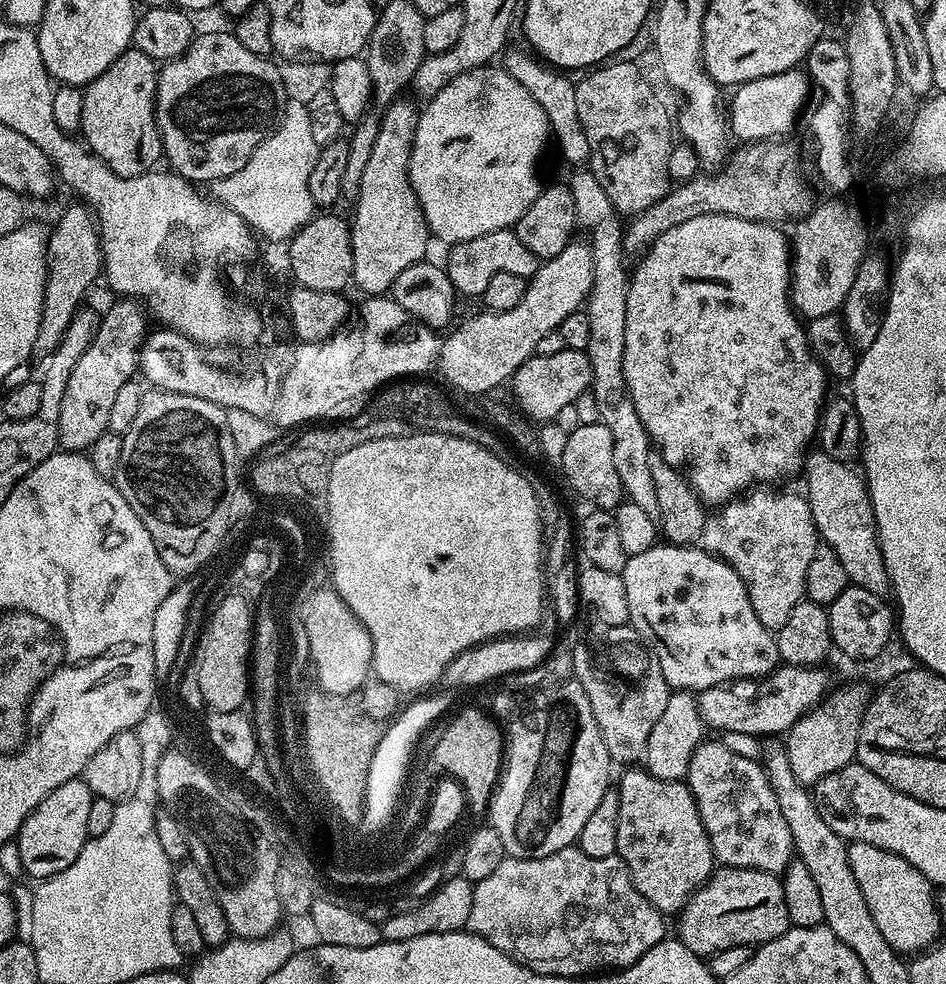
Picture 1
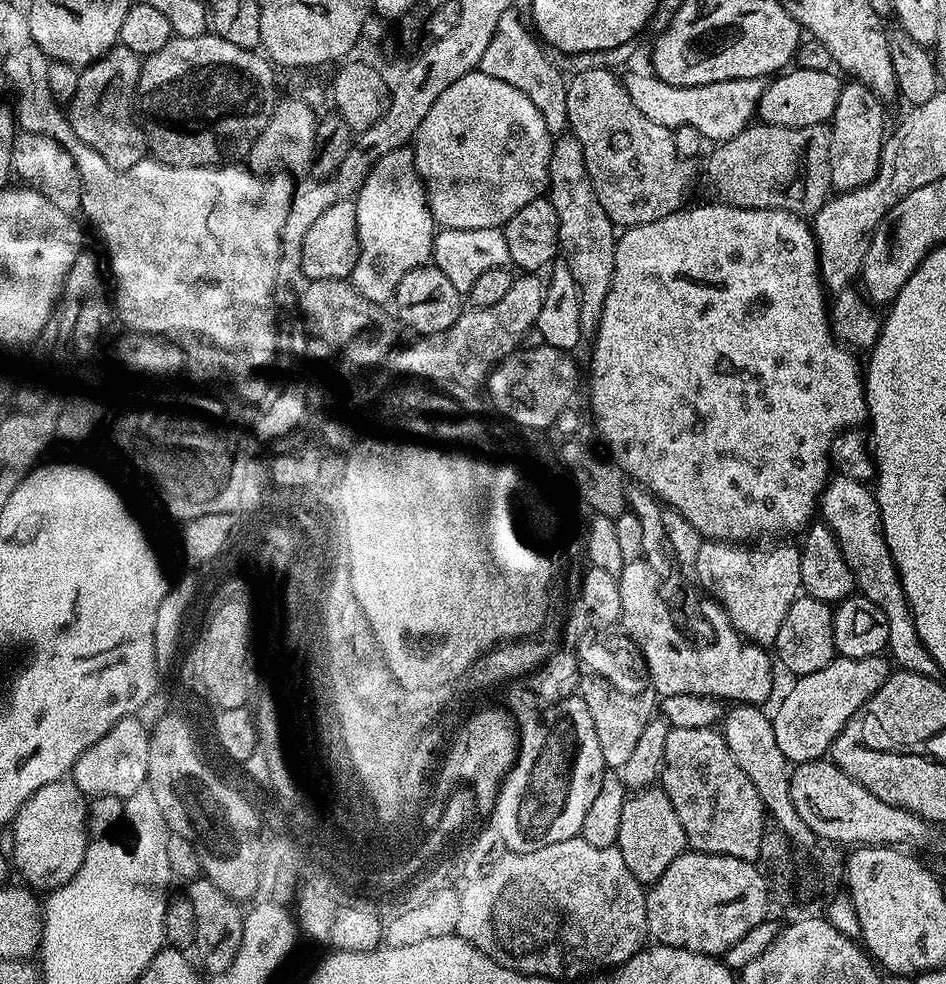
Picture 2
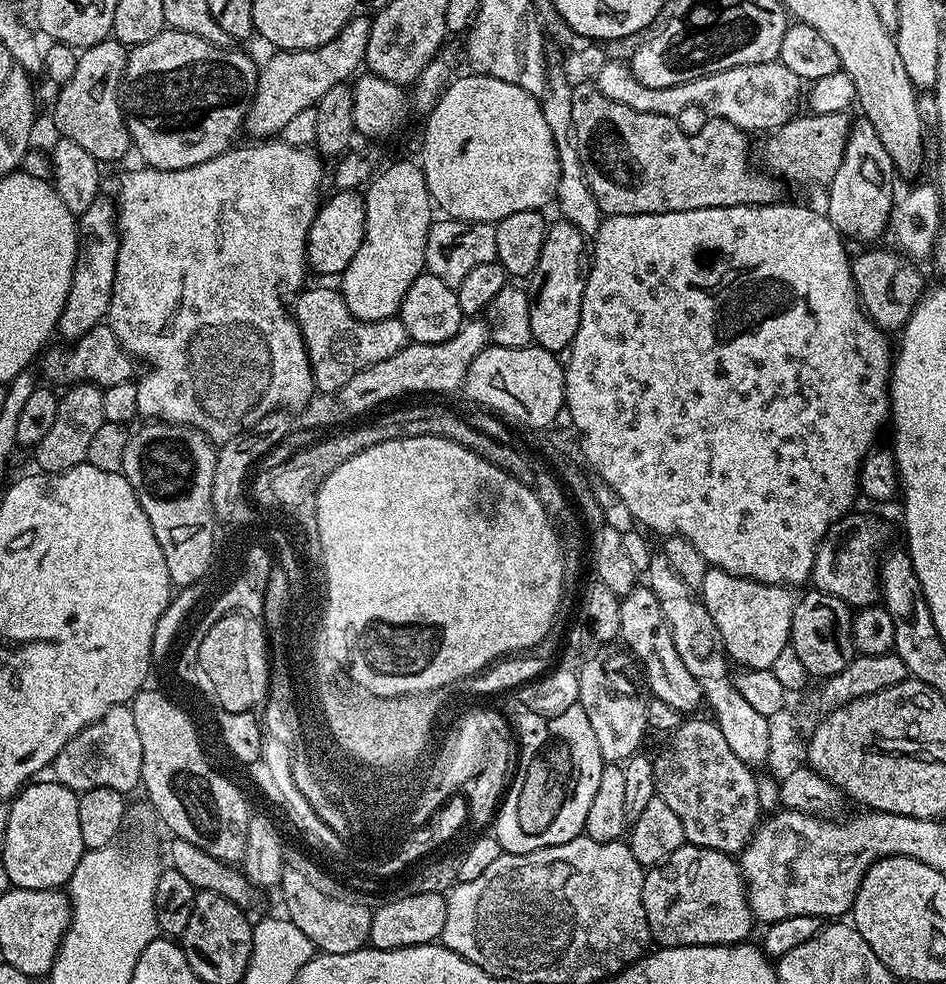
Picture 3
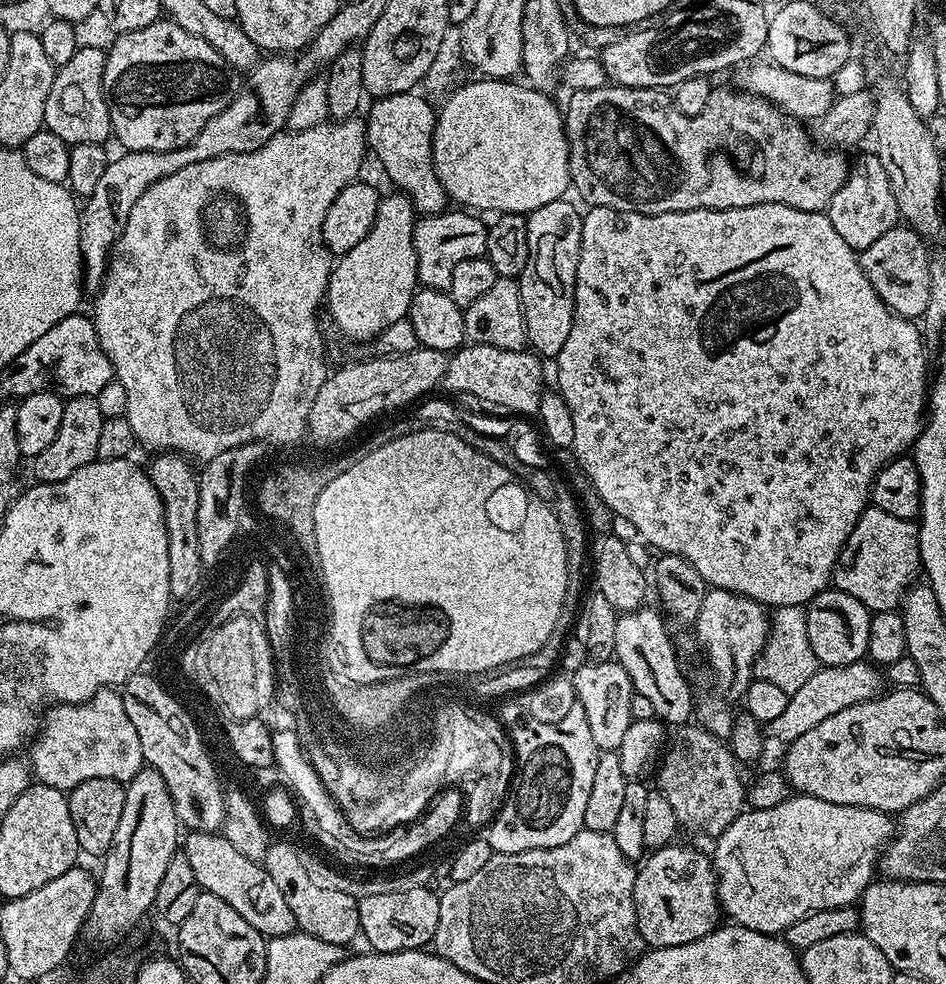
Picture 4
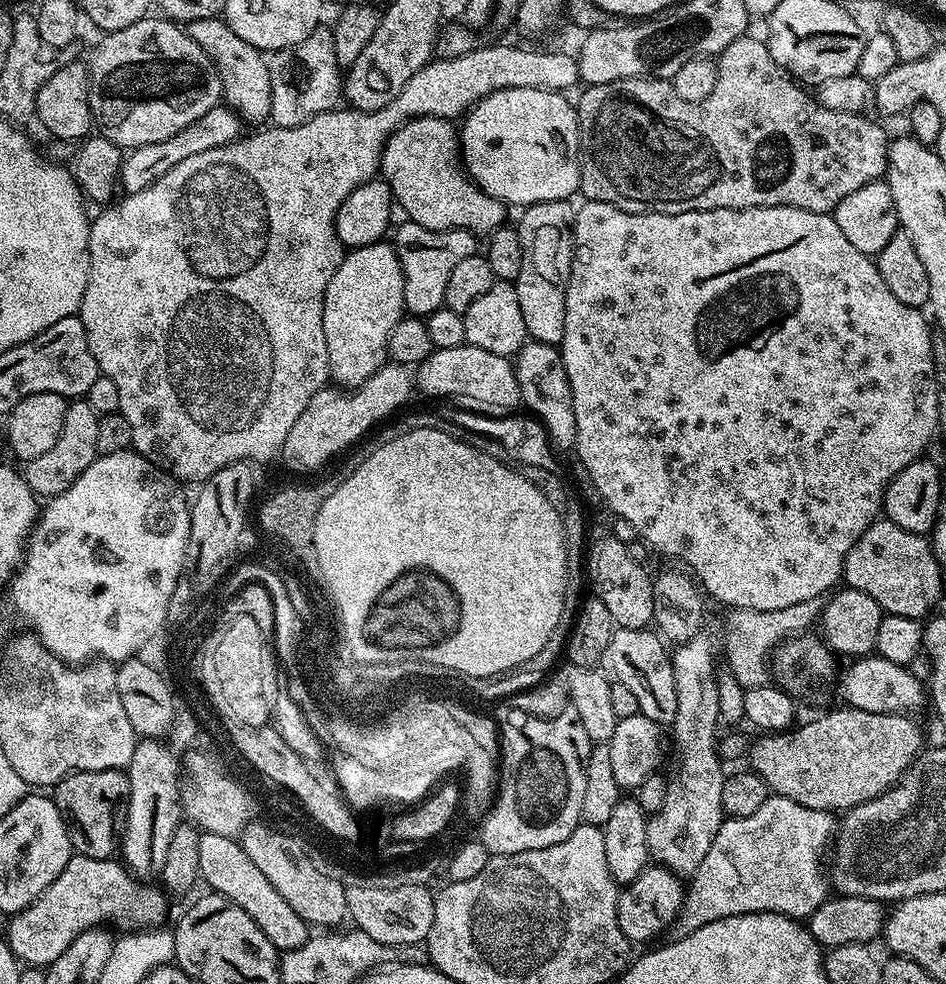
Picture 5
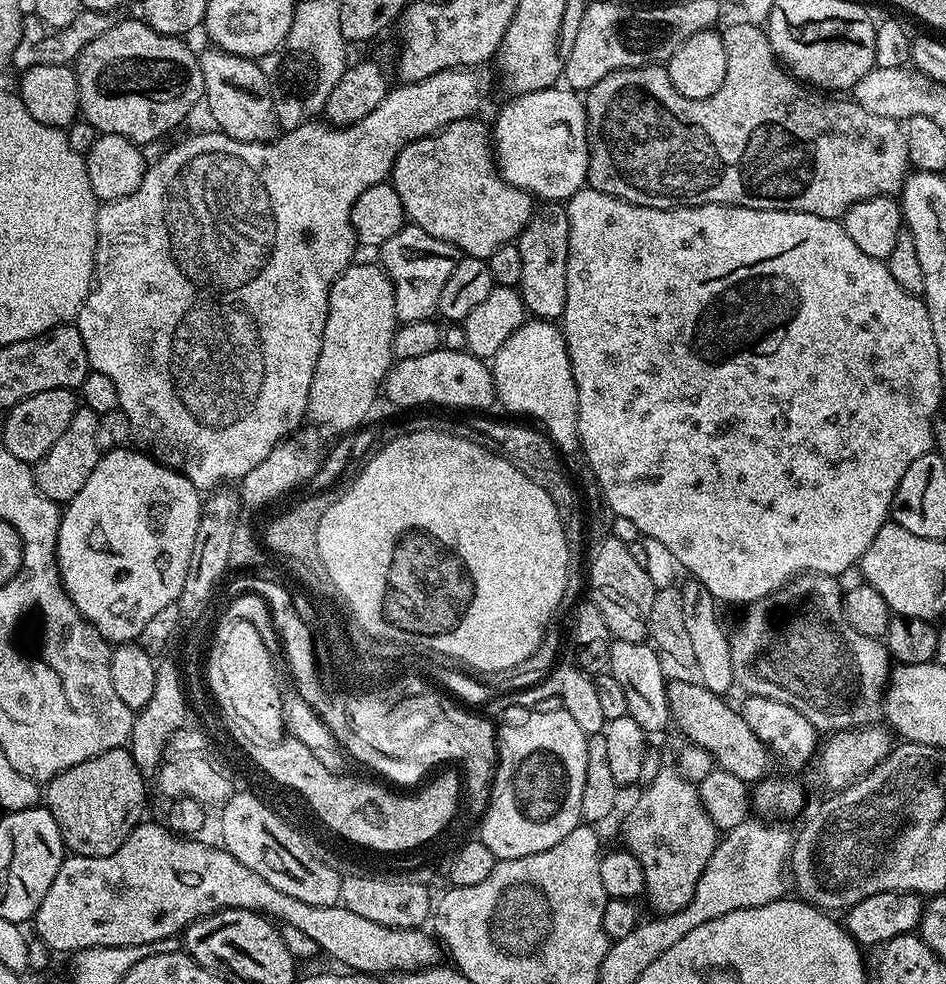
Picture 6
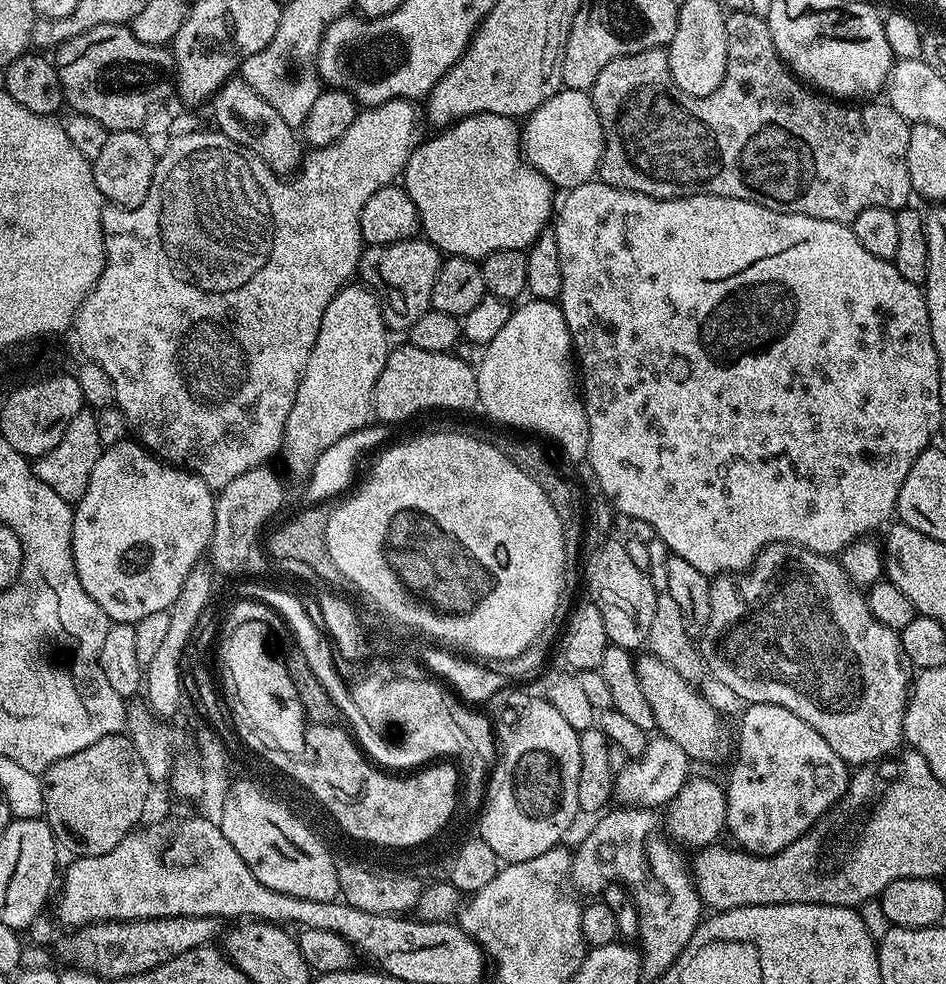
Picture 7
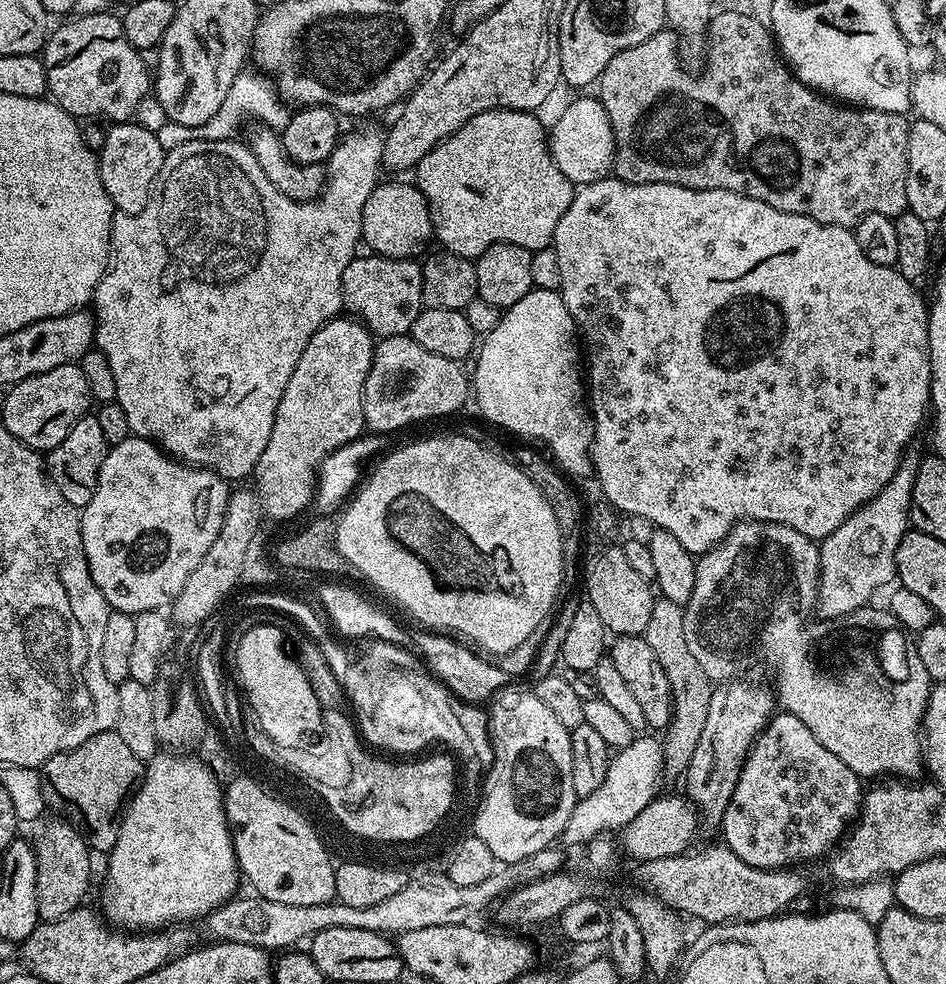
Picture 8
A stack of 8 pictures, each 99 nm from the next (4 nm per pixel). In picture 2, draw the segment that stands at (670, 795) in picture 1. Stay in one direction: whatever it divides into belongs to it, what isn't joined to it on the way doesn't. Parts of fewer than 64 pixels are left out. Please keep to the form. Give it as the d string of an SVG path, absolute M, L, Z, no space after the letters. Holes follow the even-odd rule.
M653 786L629 795L623 806L616 847L620 849L622 858L626 858L630 874L634 874L634 878L638 878L638 882L645 886L651 886L662 879L670 864L685 853L689 847L686 830L663 790Z

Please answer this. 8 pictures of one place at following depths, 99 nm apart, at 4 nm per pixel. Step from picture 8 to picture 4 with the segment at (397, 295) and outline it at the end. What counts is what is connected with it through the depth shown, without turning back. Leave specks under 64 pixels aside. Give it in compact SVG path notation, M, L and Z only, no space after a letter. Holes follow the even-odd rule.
M445 210L424 214L414 226L414 250L416 251L416 279L425 288L439 292L447 290L454 266L466 258L478 258L486 253L488 224L479 215L468 210Z

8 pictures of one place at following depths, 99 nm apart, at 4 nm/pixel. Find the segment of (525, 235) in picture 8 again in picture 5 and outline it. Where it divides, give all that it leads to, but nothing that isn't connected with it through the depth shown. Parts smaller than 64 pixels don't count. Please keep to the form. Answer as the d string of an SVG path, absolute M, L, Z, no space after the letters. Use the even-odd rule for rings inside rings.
M415 116L413 120L407 120L404 124L400 125L395 132L392 133L392 137L384 144L384 153L380 156L380 170L379 175L388 183L390 190L392 191L393 201L405 212L407 219L411 223L418 226L426 226L426 230L434 230L435 232L447 232L449 228L465 228L467 232L473 234L491 234L496 231L505 223L504 212L506 212L506 205L502 203L498 198L494 198L490 194L483 192L474 181L468 179L460 158L460 138L458 135L458 128L451 120L443 120L442 118L434 118L433 116Z

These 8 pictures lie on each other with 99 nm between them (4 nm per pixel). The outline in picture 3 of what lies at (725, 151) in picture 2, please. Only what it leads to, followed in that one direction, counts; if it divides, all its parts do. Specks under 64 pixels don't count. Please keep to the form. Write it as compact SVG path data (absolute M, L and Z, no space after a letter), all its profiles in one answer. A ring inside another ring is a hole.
M812 112L807 115L793 116L767 137L769 140L764 144L764 160L773 168L771 171L777 177L785 176L792 184L801 184L804 188L816 188L819 184L820 187L827 186L834 178L834 174L838 174L838 166L842 162L850 116L848 112L834 114Z

